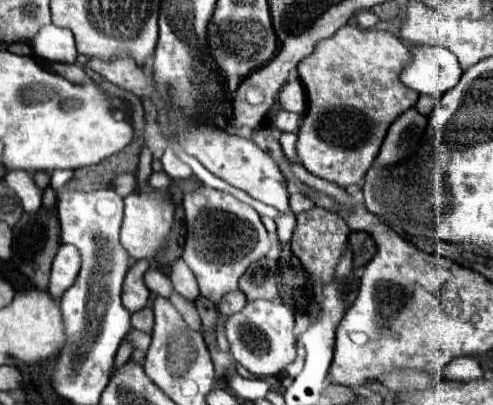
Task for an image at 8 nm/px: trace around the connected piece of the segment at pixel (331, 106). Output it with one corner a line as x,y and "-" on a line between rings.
349,24
319,42
315,52
299,62
299,78
307,90
308,106
295,152
311,174
343,188
363,180
387,128
401,112
413,108
419,98
399,80
403,64
407,64
407,46
401,38
385,30
365,30

